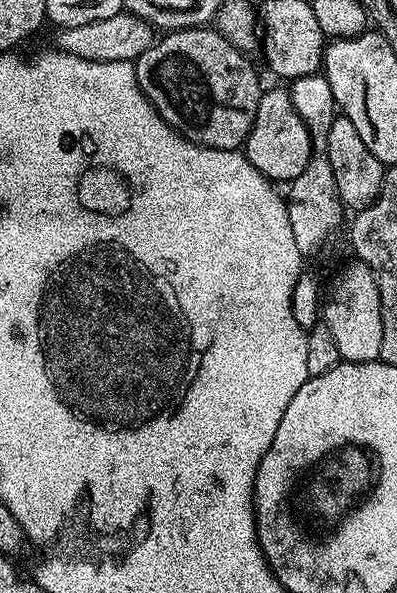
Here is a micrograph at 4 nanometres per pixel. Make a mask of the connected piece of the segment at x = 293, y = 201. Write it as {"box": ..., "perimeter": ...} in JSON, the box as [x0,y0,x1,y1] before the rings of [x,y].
{"box":[285,73,345,257],"perimeter":[[[322,73],[292,80],[289,90],[294,108],[309,129],[311,153],[304,172],[300,177],[293,179],[288,186],[289,193],[287,192],[285,202],[297,249],[303,256],[311,257],[340,227],[345,214],[345,208],[337,193],[328,153],[329,130],[337,114],[337,104],[333,97],[333,89],[330,88],[326,75]]]}

